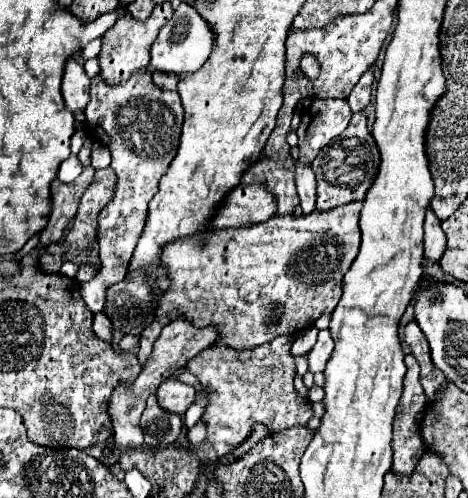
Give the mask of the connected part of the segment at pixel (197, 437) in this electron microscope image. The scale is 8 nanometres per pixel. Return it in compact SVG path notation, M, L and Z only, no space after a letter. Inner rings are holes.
M198 420L190 430L188 430L188 440L190 440L190 448L196 448L200 442L204 442L206 438L206 424L202 420Z

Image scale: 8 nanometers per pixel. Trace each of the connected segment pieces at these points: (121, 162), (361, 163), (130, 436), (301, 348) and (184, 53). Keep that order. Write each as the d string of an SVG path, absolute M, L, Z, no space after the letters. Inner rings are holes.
M138 70L130 76L128 82L124 84L116 84L110 86L106 84L100 76L92 78L92 86L90 86L90 102L86 106L86 134L96 136L98 142L106 144L106 148L112 154L112 168L116 170L118 176L118 184L116 184L116 194L112 198L112 202L104 208L104 212L100 212L98 216L98 234L100 234L100 264L102 270L98 276L94 276L94 280L86 282L80 286L82 290L82 298L86 302L86 306L98 314L104 308L106 302L106 288L124 280L126 270L128 270L128 262L132 258L132 252L136 248L136 242L140 238L140 232L144 230L144 220L146 220L146 212L148 212L148 204L152 200L152 196L158 192L158 180L164 176L166 168L170 166L172 158L176 156L178 150L178 142L180 142L180 134L182 134L182 120L184 120L184 110L180 104L180 96L176 90L160 90L152 84L152 76L150 70Z
M356 112L352 114L348 128L340 136L336 136L324 150L320 150L312 162L312 170L318 180L316 210L332 210L348 202L364 200L368 188L372 186L372 180L376 178L378 166L380 166L380 152L366 126L366 114Z
M172 320L160 334L160 338L154 342L154 348L142 368L142 372L136 376L134 382L122 382L114 388L110 402L108 402L108 414L112 418L112 426L114 426L114 440L122 450L130 450L130 448L142 448L144 438L142 438L142 430L140 430L140 416L144 412L146 406L146 398L158 390L158 386L170 378L170 374L174 374L176 370L184 368L186 362L190 358L194 358L198 352L202 352L204 348L208 348L210 344L214 344L216 340L216 328L192 328L188 324L188 320Z
M308 328L308 332L300 332L300 336L296 336L292 340L290 354L294 354L294 356L306 354L312 348L312 344L316 344L316 334L318 334L316 328Z
M182 2L172 20L160 30L156 42L152 44L152 60L150 66L160 72L172 72L172 74L184 74L184 72L196 72L204 66L204 62L210 58L214 46L214 32L208 26L208 22L196 12L196 8Z

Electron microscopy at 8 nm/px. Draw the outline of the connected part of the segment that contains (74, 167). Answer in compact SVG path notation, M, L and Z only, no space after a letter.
M70 154L70 158L68 158L68 160L64 160L64 162L60 164L58 180L60 180L60 182L74 182L74 180L82 174L82 170L84 170L84 166L80 164L78 156Z

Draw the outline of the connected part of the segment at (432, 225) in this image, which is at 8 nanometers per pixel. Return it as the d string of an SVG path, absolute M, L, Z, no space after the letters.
M432 208L426 212L424 220L424 258L438 262L446 250L446 236L440 228L440 220L434 216Z

